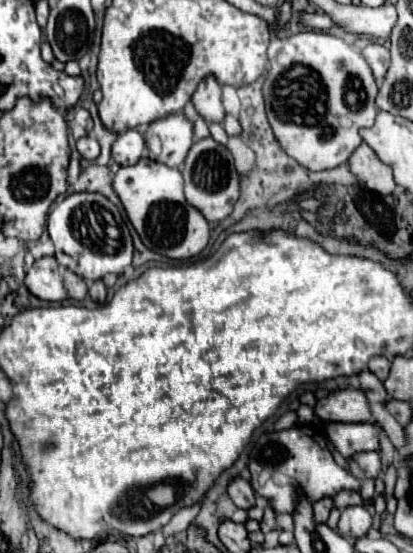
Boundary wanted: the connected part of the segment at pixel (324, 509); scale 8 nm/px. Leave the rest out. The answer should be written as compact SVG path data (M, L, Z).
M322 497L314 503L314 519L316 521L326 521L328 519L328 513L330 513L330 507L332 507L332 497Z

